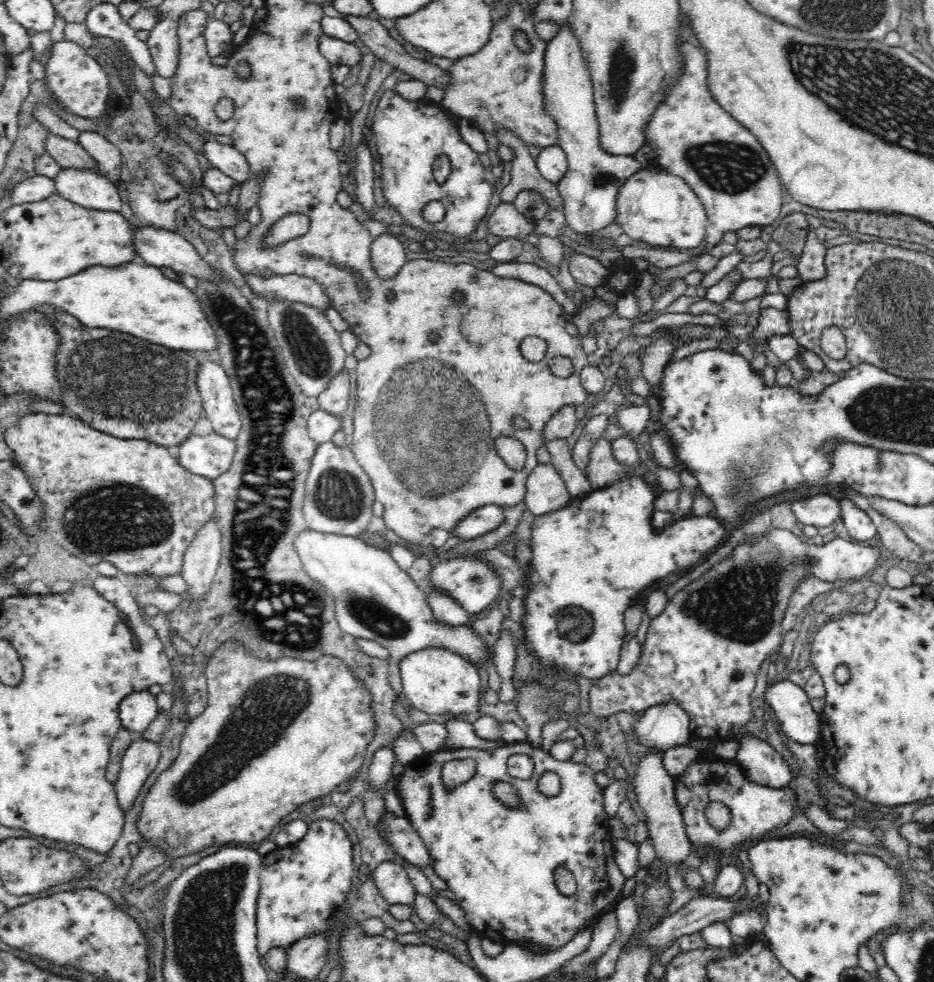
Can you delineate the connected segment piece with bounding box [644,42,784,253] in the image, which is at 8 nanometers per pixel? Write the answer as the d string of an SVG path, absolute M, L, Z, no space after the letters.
M680 42L678 49L684 54L682 73L651 114L644 145L653 150L654 164L661 171L680 176L702 201L708 219L706 253L722 241L726 231L736 232L746 226L762 229L776 222L784 189L776 167L755 135L715 101L706 85L704 53L688 42Z

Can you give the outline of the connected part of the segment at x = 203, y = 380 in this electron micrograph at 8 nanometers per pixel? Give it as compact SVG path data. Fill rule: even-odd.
M212 360L199 362L196 386L213 430L228 439L235 440L241 429L241 422L231 397L232 391L226 371L220 363Z

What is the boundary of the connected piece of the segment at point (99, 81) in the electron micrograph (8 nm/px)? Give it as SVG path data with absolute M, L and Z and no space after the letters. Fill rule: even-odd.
M60 41L52 44L45 62L46 86L72 114L84 118L96 118L106 108L108 98L108 78L102 65L82 52L80 44L74 41Z

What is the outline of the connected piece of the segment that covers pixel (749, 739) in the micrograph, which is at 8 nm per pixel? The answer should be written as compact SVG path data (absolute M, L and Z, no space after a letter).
M754 734L732 737L741 744L737 756L738 763L752 781L771 788L788 787L794 780L794 773L780 752L776 752L770 743L760 741Z

